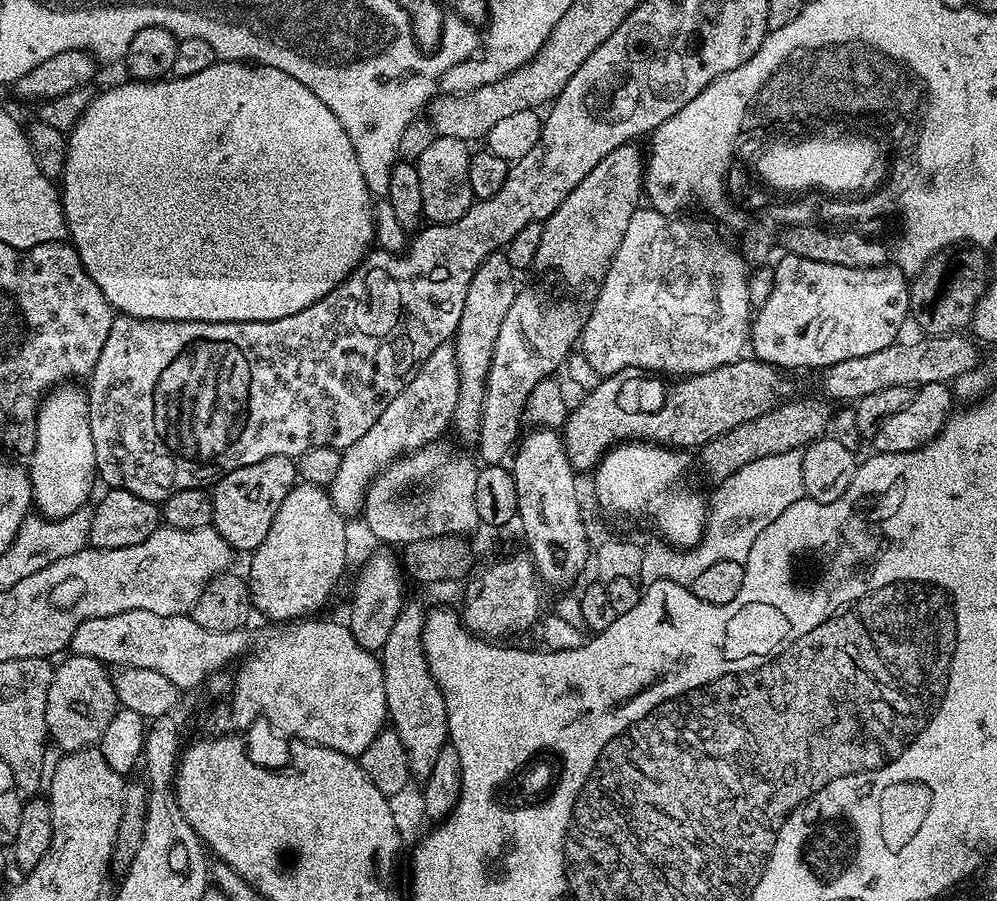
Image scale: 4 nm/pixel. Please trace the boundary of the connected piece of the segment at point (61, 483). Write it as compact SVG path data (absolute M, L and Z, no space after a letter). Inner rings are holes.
M57 386L40 401L40 409L36 411L36 441L30 454L32 461L27 461L28 477L32 483L32 499L34 508L40 516L49 520L57 520L63 516L74 514L89 503L88 495L92 492L92 483L97 483L96 459L94 458L94 438L90 434L90 418L88 417L88 397L76 386Z

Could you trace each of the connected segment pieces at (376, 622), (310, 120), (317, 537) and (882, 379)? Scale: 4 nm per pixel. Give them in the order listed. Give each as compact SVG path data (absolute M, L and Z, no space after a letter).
M380 550L374 553L361 570L354 590L352 592L352 604L350 606L350 618L348 625L354 640L363 649L368 651L381 651L390 630L394 628L394 622L401 612L406 597L404 597L404 576L399 559L388 550Z
M217 62L208 67L207 72L195 72L189 76L165 78L151 82L127 82L117 88L108 88L105 92L97 91L92 97L90 106L78 118L78 122L67 133L64 150L64 175L58 181L60 201L64 207L64 217L68 223L67 239L76 253L80 255L82 266L90 278L102 290L106 302L111 304L117 313L143 320L193 320L194 322L254 322L255 320L277 320L290 314L298 314L298 310L306 310L306 306L314 306L330 290L339 286L355 270L361 260L370 251L370 233L374 228L374 197L368 191L366 178L362 178L362 170L358 170L358 158L354 154L354 146L350 146L350 138L346 138L346 130L342 130L342 122L330 114L330 110L319 98L314 98L298 78L290 78L290 74L282 74L282 70L274 70L265 64L251 62Z
M297 483L290 494L286 494L282 506L278 506L278 514L274 514L274 522L270 522L270 530L266 530L262 546L251 553L252 565L246 573L246 581L253 609L257 613L265 612L272 620L284 620L280 622L315 617L319 613L316 611L331 598L348 564L348 528L344 524L347 524L345 517L341 516L331 495L321 485Z
M964 334L925 335L920 338L924 340L916 340L913 344L897 342L886 346L886 350L876 351L875 354L862 354L862 358L846 358L823 369L821 376L824 377L820 380L820 388L829 401L855 402L866 398L866 394L887 390L889 386L906 386L915 390L923 384L948 384L978 364L978 352L976 354L975 348L977 345L967 335L960 335Z

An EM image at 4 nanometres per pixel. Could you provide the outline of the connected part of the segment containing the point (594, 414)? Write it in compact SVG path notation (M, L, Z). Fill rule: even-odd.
M741 358L706 374L685 376L679 382L665 382L656 374L605 376L597 379L595 386L583 393L584 401L569 411L562 429L564 449L573 469L580 474L587 468L588 471L595 469L605 452L617 442L655 442L665 448L699 450L706 442L734 430L734 426L742 426L742 422L750 422L766 414L785 398L791 397L792 384L784 380L784 376L781 369L755 358Z

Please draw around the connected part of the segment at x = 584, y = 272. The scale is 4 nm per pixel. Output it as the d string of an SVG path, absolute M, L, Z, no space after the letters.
M635 143L610 150L606 158L570 190L570 194L543 221L535 267L553 268L568 284L592 284L604 279L630 218L642 204L645 161Z

